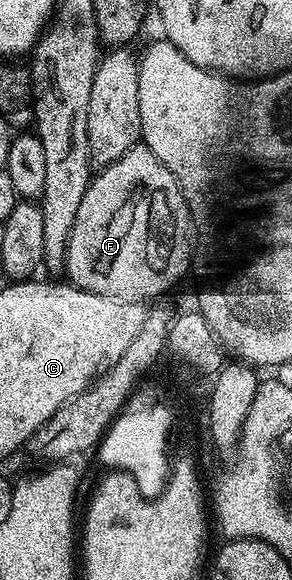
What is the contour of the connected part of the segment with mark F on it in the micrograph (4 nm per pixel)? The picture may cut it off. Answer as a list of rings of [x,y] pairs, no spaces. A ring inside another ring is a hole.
[[[144,143],[135,144],[119,160],[108,165],[106,169],[100,170],[90,180],[87,191],[83,195],[83,203],[79,203],[79,212],[75,214],[75,227],[71,227],[71,235],[65,252],[64,272],[66,274],[69,273],[68,280],[76,285],[77,288],[86,289],[95,295],[111,295],[115,299],[123,299],[124,301],[149,303],[152,297],[157,297],[160,293],[167,292],[184,275],[185,268],[188,265],[190,268],[191,218],[189,206],[186,205],[185,197],[181,194],[181,188],[178,187],[177,181],[171,175],[171,171],[167,171],[167,167],[163,167],[163,163],[159,163],[159,159],[155,159],[153,152]]]

